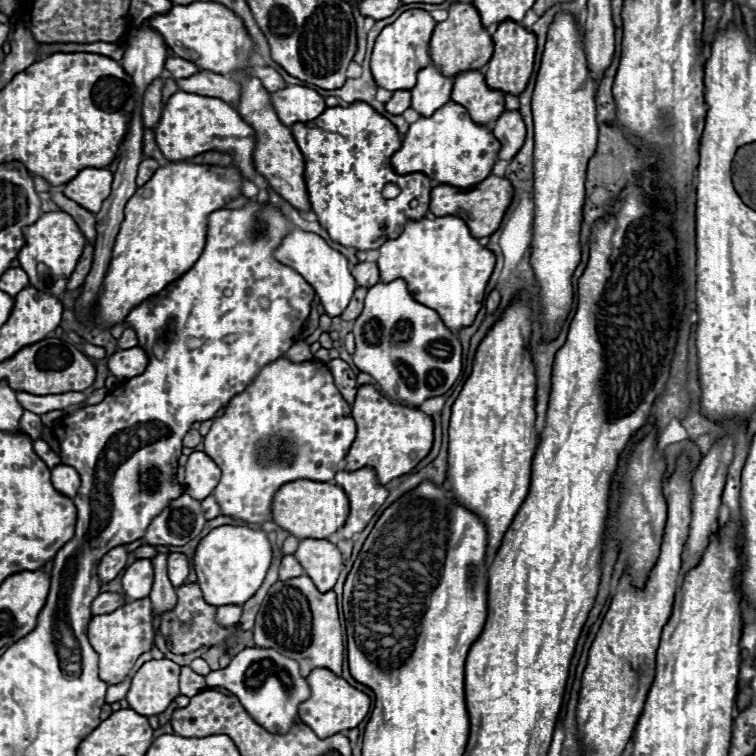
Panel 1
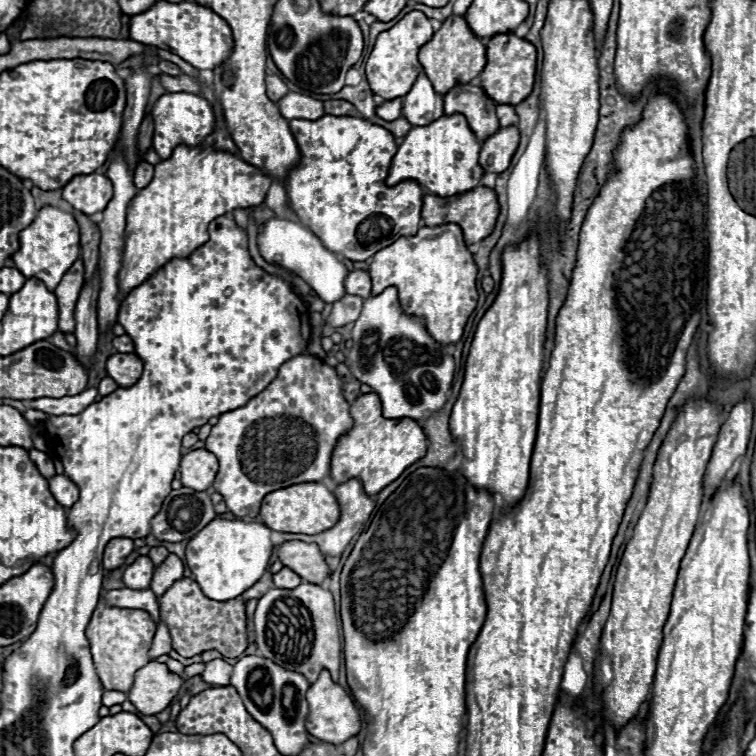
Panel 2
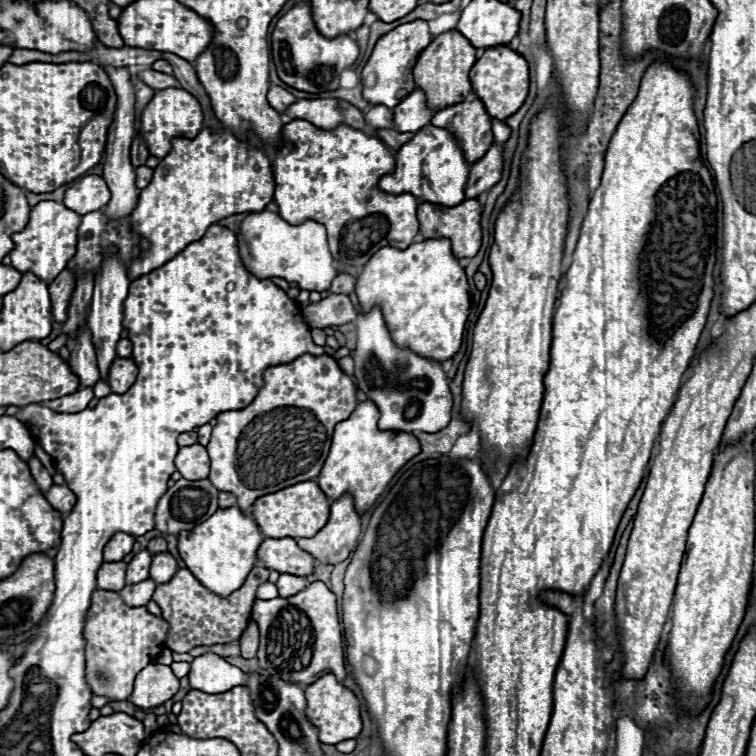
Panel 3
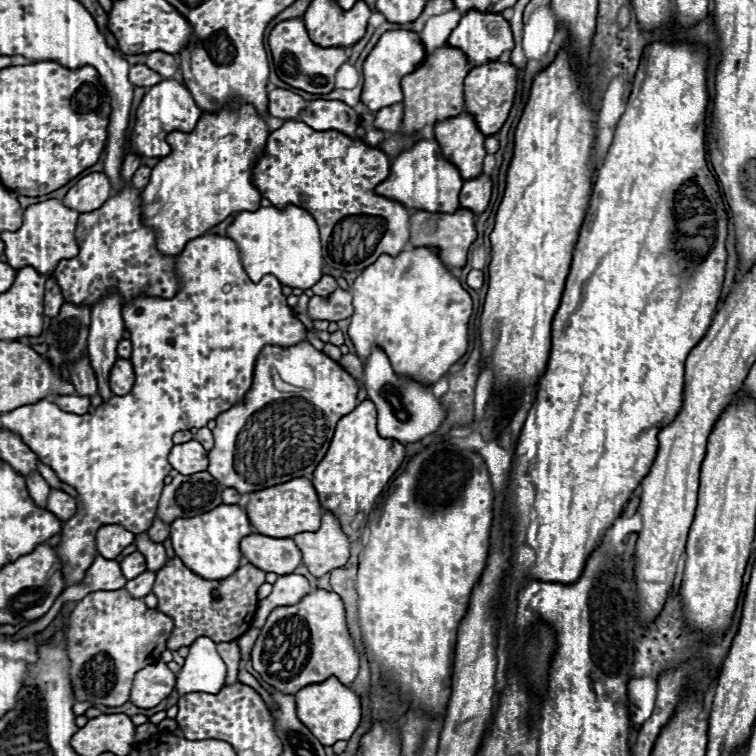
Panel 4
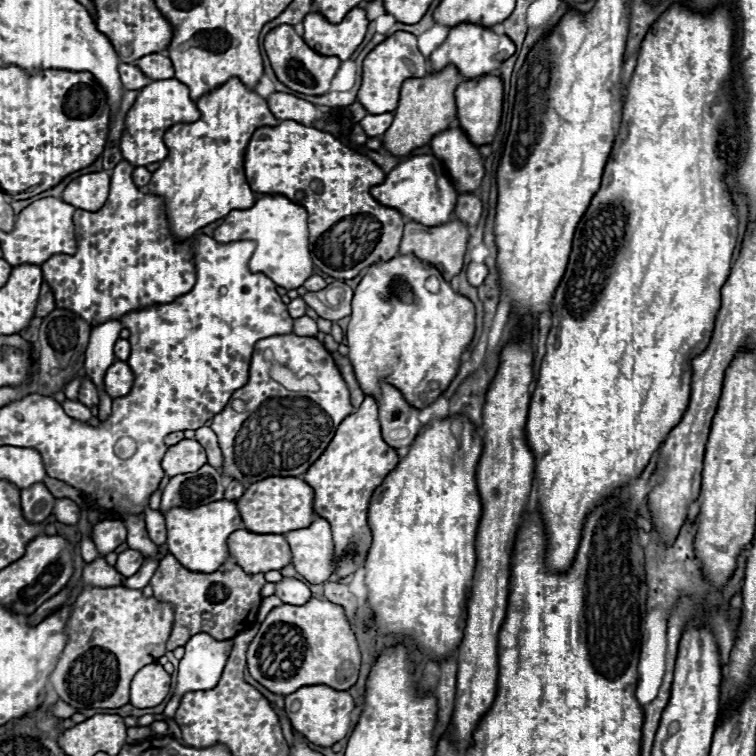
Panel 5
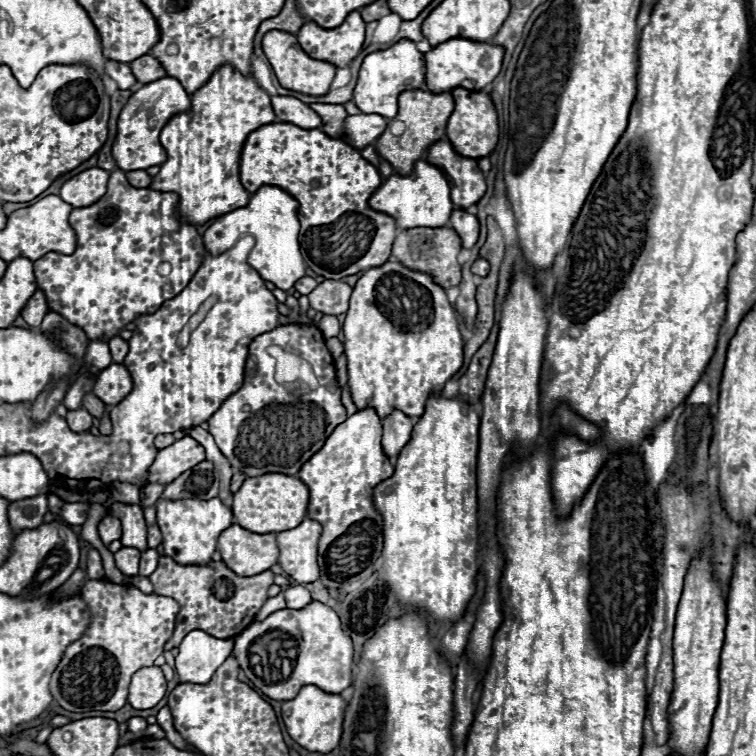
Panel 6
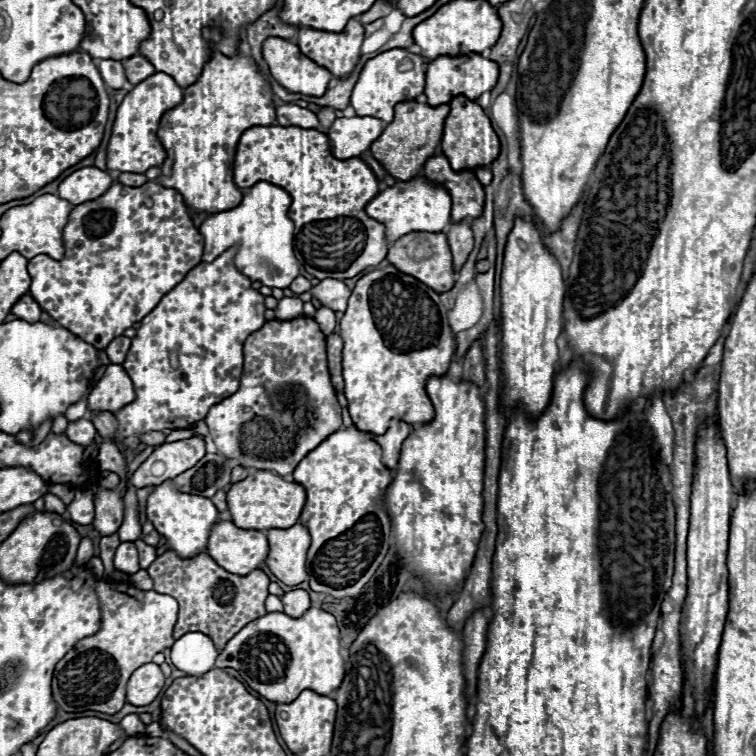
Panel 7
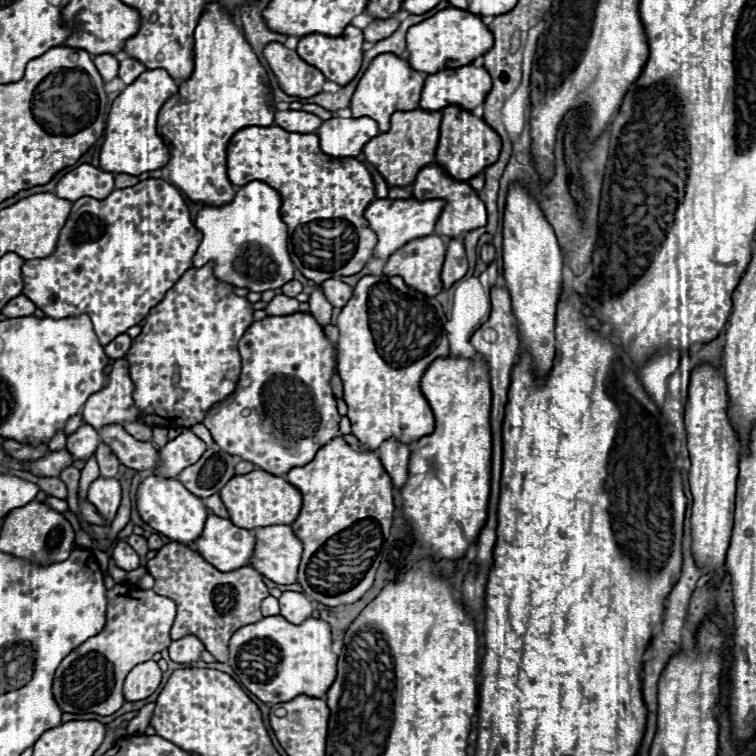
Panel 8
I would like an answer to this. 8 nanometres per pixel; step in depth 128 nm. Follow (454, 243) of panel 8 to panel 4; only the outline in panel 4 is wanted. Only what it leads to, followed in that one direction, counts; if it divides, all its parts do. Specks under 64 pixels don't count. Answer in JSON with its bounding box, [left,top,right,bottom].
[460,174,492,214]

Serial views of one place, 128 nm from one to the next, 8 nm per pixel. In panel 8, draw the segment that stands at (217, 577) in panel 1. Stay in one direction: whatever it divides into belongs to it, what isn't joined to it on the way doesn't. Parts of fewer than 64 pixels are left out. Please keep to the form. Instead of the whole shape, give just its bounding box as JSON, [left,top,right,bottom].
[136,476,208,546]

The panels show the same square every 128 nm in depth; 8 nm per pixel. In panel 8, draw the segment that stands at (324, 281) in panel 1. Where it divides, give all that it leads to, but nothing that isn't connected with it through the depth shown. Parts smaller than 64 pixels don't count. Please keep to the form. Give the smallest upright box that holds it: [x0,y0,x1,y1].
[194,180,294,292]

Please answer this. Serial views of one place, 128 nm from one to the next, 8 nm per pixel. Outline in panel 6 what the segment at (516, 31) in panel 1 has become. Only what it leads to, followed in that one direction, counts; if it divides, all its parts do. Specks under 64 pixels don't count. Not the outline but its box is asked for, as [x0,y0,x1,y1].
[446,88,498,158]

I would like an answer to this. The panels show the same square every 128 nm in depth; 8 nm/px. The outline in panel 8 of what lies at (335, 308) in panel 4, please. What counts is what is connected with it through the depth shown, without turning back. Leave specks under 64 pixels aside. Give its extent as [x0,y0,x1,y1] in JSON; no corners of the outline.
[320,278,352,308]

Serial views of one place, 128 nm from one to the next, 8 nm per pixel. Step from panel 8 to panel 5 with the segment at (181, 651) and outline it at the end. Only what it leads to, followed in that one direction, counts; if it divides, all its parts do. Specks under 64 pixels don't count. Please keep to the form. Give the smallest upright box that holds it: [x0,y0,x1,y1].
[164,632,232,716]

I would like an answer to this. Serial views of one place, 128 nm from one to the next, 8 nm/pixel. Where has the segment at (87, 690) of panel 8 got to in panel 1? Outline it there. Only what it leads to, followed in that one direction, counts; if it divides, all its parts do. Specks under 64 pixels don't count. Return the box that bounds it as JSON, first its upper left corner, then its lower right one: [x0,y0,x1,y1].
[88,600,154,684]

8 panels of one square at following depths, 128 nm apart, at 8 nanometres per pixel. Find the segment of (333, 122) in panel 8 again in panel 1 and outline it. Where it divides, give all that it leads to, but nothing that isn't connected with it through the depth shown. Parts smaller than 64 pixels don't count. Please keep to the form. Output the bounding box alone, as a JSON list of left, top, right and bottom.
[410,64,454,116]

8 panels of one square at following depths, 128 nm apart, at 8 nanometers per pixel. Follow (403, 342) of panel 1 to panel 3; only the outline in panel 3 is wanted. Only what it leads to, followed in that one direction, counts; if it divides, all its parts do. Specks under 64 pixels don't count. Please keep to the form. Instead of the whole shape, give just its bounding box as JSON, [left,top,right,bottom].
[354,308,452,432]

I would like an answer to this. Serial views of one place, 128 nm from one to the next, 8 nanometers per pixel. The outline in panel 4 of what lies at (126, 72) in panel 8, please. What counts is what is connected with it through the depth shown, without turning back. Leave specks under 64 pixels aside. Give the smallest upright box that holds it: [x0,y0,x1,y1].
[146,52,176,78]

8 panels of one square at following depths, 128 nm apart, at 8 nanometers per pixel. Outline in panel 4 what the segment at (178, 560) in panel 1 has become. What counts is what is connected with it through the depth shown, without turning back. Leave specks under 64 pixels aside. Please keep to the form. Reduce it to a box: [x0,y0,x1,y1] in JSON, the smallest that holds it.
[136,534,168,572]

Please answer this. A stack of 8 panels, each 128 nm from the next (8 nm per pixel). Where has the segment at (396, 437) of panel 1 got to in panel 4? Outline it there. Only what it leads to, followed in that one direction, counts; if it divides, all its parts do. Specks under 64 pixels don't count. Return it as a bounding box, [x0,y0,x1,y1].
[312,400,406,542]

